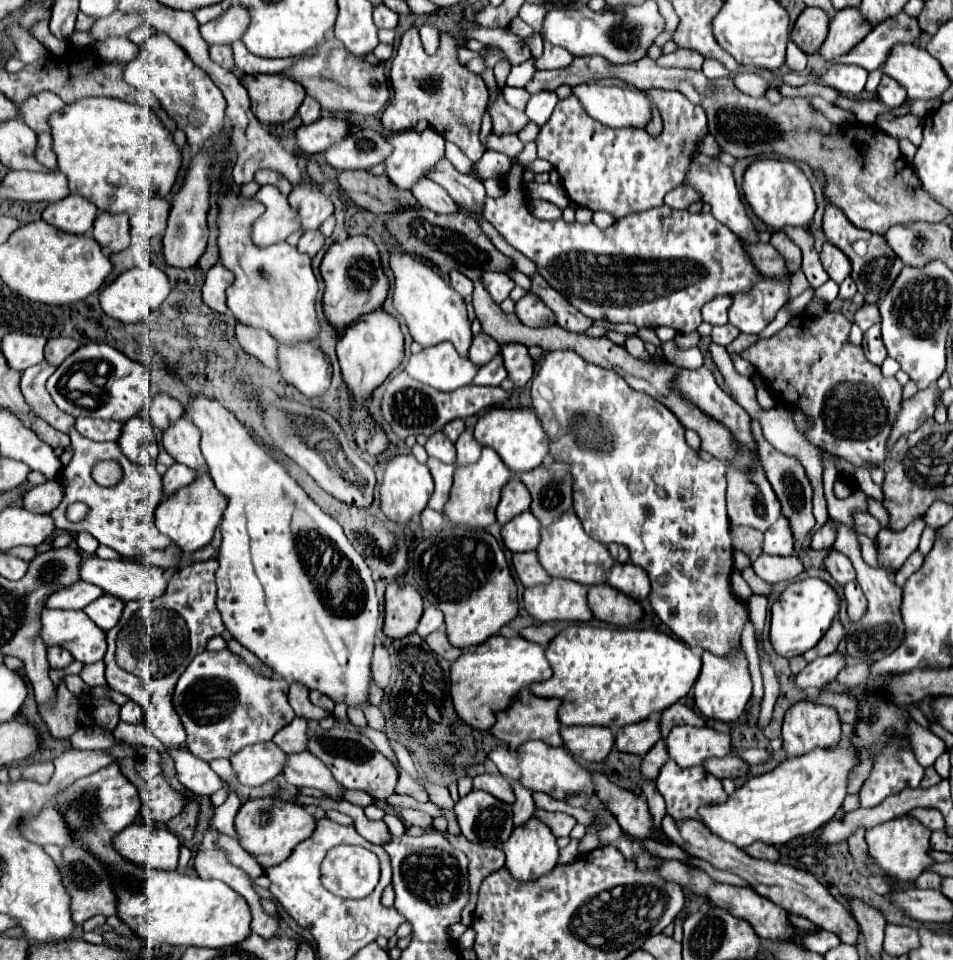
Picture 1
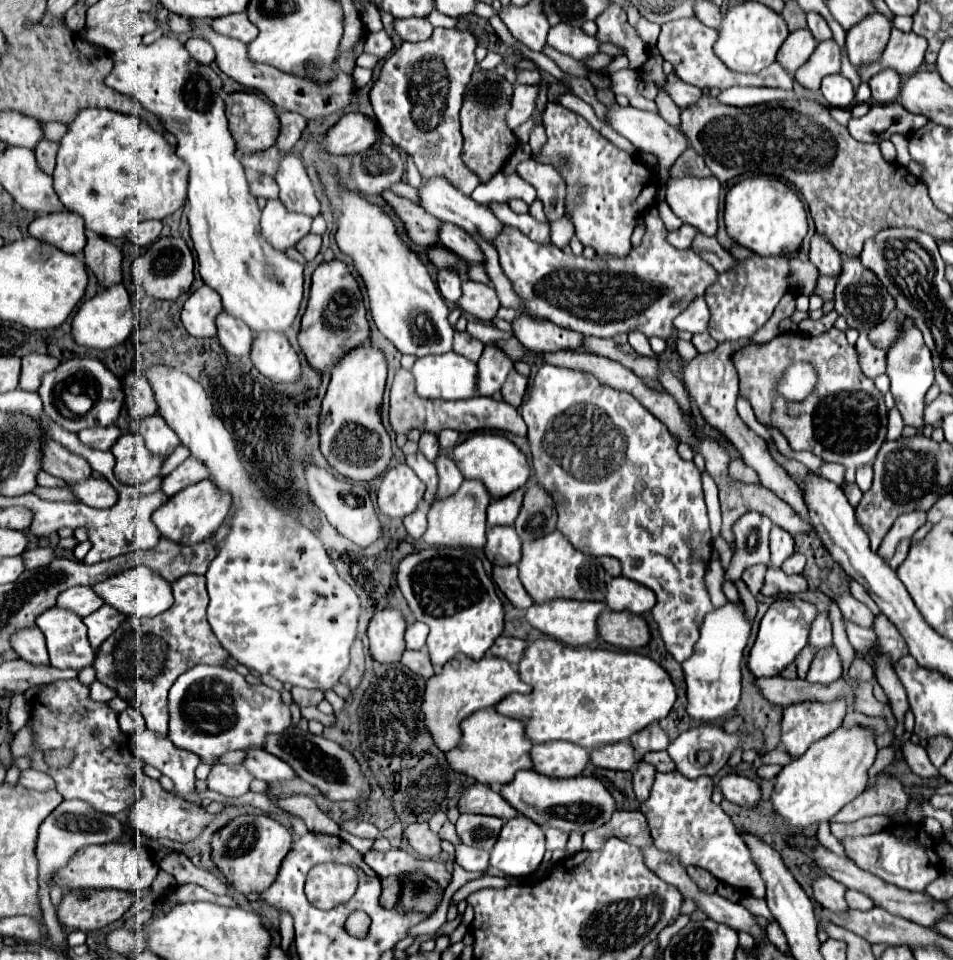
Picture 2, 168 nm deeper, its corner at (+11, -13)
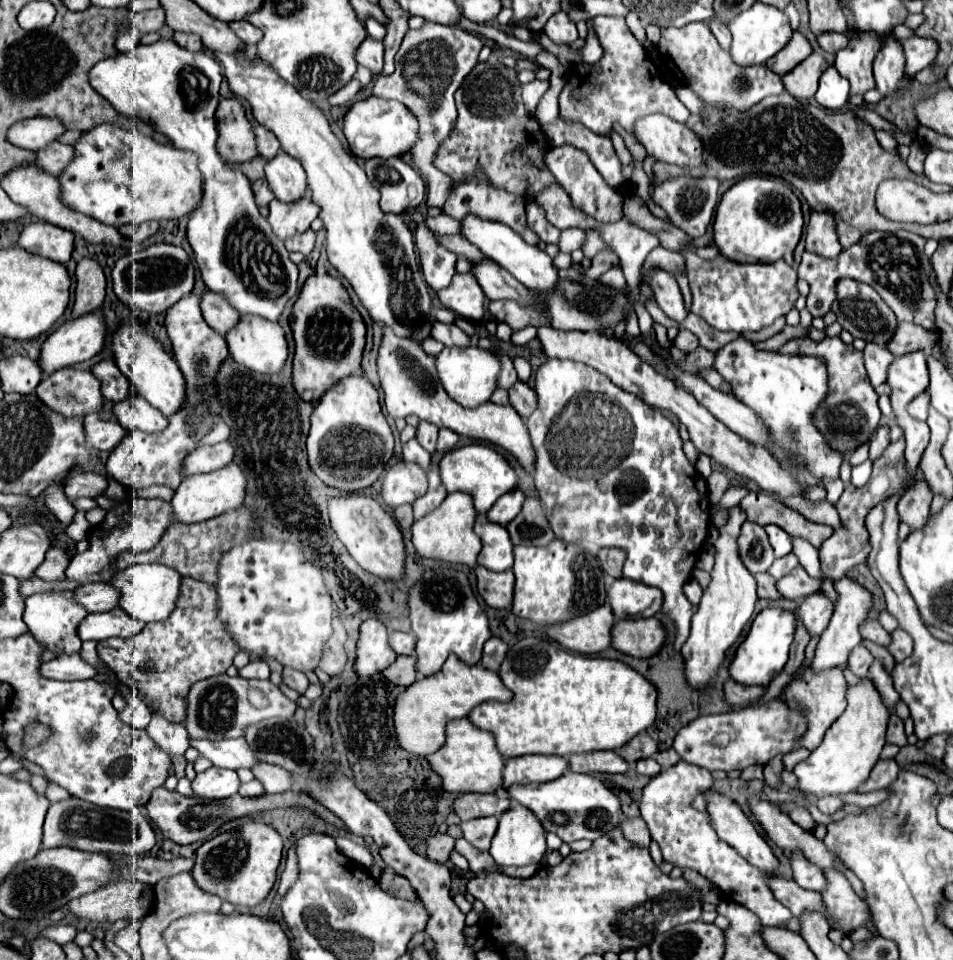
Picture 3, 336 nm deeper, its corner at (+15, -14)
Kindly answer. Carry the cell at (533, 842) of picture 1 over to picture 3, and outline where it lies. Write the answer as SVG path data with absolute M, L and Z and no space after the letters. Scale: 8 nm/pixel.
M512 805L502 817L492 839L490 855L498 865L530 865L540 863L546 853L544 827L532 811Z

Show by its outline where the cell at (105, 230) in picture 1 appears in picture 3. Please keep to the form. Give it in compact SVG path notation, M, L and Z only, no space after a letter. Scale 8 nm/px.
M84 257L78 261L76 267L76 303L74 303L74 315L86 315L90 311L96 311L102 307L106 297L106 277L104 269L98 261Z

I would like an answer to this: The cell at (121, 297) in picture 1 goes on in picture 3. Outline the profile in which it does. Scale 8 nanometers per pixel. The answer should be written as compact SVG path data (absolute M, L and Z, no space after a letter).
M100 309L70 319L66 323L62 323L42 345L42 355L40 355L40 367L44 369L44 373L54 373L62 367L70 367L76 363L82 363L86 359L92 359L94 355L98 355L104 349L106 343L106 321Z

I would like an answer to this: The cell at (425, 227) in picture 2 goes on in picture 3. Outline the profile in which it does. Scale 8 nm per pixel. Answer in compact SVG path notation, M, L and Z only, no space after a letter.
M436 233L436 241L438 241L440 245L444 245L448 251L452 251L452 253L456 253L456 255L462 255L462 257L468 257L470 261L478 261L478 259L484 257L484 255L482 255L472 243L468 243L468 239L464 239L462 235L438 235L438 233Z

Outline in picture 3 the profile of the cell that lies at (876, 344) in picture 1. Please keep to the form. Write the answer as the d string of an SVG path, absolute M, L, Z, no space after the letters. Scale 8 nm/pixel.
M866 343L864 365L866 365L866 371L868 371L868 379L874 387L886 381L886 371L888 371L888 365L892 363L892 359L894 359L892 353L884 345Z

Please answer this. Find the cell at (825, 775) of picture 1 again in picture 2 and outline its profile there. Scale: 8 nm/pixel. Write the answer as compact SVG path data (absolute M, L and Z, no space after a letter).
M840 726L820 742L812 744L806 754L794 758L778 774L772 792L772 808L794 828L804 830L812 824L828 822L838 810L862 794L868 786L868 770L876 758L874 732L864 726Z

